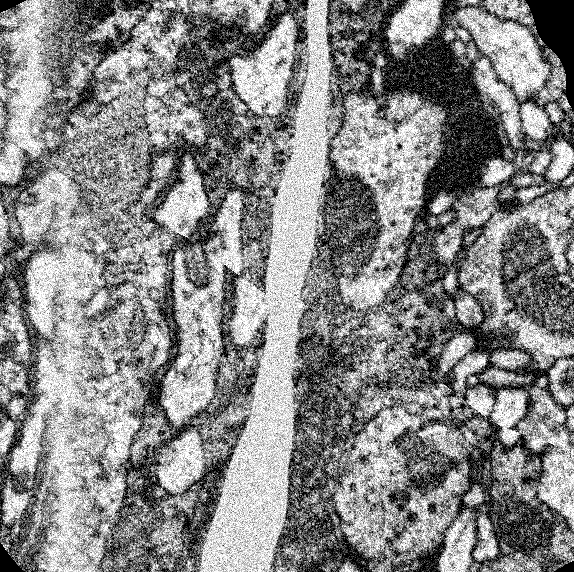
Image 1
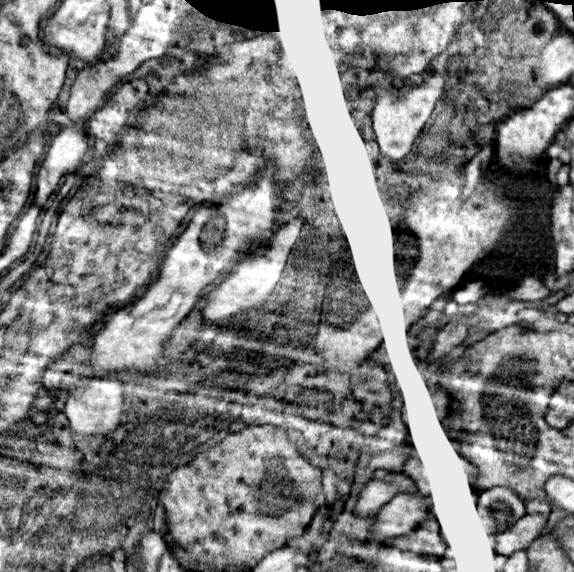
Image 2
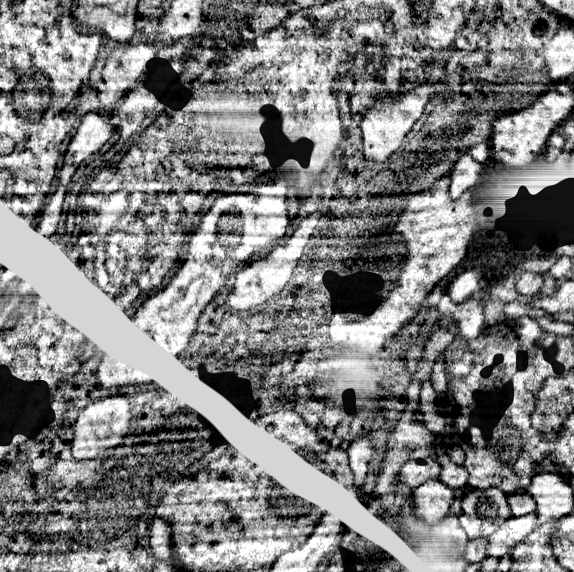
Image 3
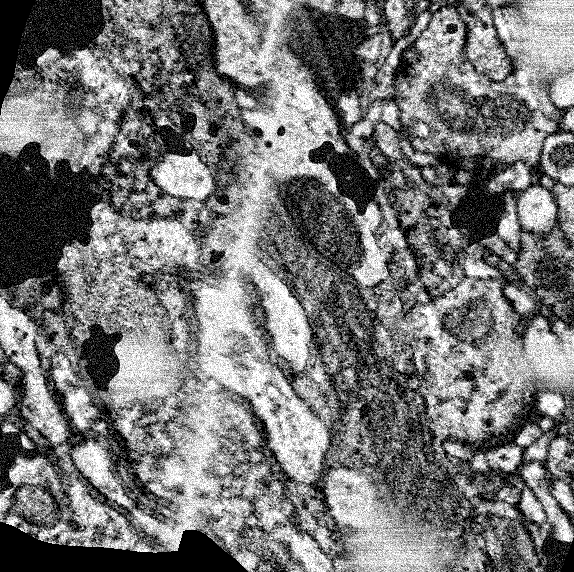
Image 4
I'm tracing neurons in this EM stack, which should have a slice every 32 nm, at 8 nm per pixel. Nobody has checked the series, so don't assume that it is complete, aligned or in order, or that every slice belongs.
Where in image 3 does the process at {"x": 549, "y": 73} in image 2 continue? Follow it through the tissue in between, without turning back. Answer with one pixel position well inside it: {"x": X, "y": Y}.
{"x": 565, "y": 52}

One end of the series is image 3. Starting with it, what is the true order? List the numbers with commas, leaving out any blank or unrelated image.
3, 4, 2, 1

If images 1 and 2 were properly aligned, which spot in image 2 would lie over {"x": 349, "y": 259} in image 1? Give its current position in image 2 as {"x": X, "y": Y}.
{"x": 339, "y": 310}

